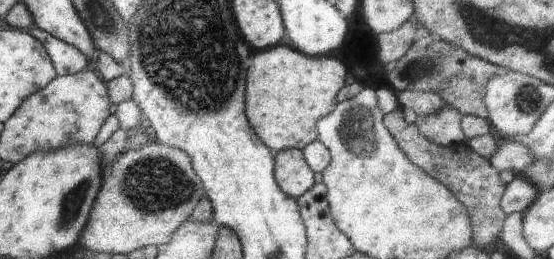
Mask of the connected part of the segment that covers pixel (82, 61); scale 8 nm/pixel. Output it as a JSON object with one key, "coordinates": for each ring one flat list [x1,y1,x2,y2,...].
{"coordinates":[[31,26,29,30,46,47,59,75,72,75,91,66,89,58,72,44,59,40,35,26]]}

